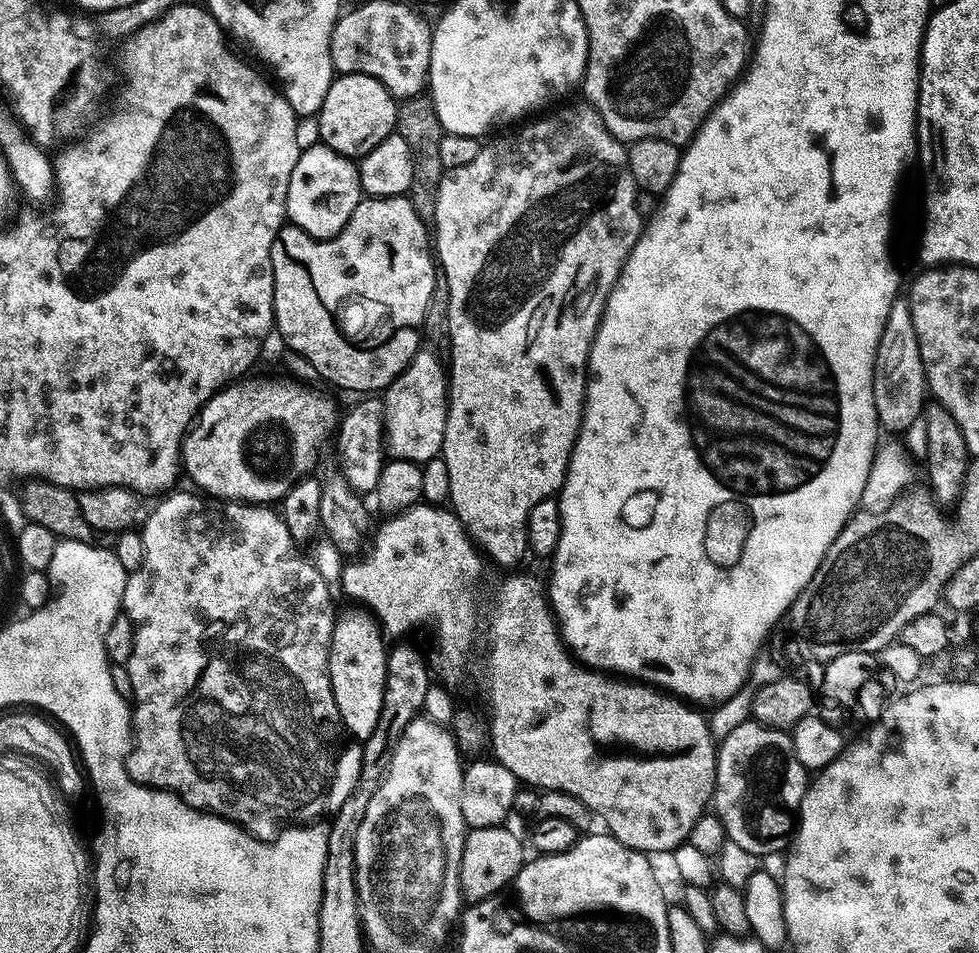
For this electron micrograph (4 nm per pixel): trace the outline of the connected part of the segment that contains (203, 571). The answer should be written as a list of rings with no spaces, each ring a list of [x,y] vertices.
[[[177,490],[169,491],[167,495],[165,495],[169,496],[166,497],[148,517],[146,517],[147,515],[143,517],[143,520],[145,519],[144,528],[142,527],[142,535],[144,537],[144,567],[129,572],[128,581],[124,587],[122,612],[123,615],[130,618],[133,628],[136,629],[136,633],[134,634],[134,650],[130,654],[126,665],[128,673],[130,674],[132,700],[134,701],[134,739],[132,749],[128,752],[128,759],[126,761],[128,777],[134,782],[144,784],[148,788],[158,788],[165,792],[173,793],[179,796],[185,804],[189,804],[192,808],[198,808],[201,812],[211,812],[213,816],[220,816],[224,820],[230,820],[258,840],[274,840],[280,835],[286,822],[304,822],[309,819],[309,817],[307,818],[308,811],[310,811],[315,804],[317,806],[318,801],[328,791],[328,786],[332,778],[334,749],[337,747],[336,728],[338,732],[338,725],[340,724],[338,702],[334,702],[334,690],[330,686],[330,670],[328,669],[330,646],[332,645],[332,631],[338,619],[338,611],[336,612],[335,606],[332,605],[333,589],[323,580],[318,570],[315,569],[313,561],[309,559],[307,555],[304,557],[303,554],[300,553],[301,545],[290,534],[290,530],[286,530],[286,522],[275,507],[261,506],[247,502],[217,502],[215,499],[205,498],[195,491],[192,491],[193,493],[176,491]]]

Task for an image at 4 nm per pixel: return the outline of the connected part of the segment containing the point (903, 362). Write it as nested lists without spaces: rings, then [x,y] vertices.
[[[907,299],[895,300],[886,318],[886,326],[882,330],[882,338],[878,342],[876,351],[872,393],[874,394],[876,418],[881,429],[889,428],[892,432],[904,434],[910,422],[921,419],[925,411],[924,396],[929,395],[928,377],[924,374],[918,334],[914,330],[914,318]]]

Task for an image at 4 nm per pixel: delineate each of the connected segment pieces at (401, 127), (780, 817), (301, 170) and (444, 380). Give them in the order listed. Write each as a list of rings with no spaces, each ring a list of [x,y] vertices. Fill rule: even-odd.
[[[427,95],[409,96],[399,101],[396,110],[396,133],[410,146],[410,158],[414,166],[414,178],[410,189],[410,199],[418,218],[426,226],[436,223],[436,195],[440,179],[445,174],[442,157],[438,154],[438,142],[444,136],[444,129],[440,126],[440,119],[431,99]]]
[[[750,718],[742,726],[730,730],[730,734],[726,734],[726,738],[719,741],[716,753],[716,789],[712,791],[710,804],[731,843],[742,846],[742,850],[750,850],[750,854],[767,858],[775,852],[783,853],[789,847],[798,823],[800,803],[809,783],[809,769],[804,768],[802,762],[798,762],[791,735],[778,728],[757,724]]]
[[[323,142],[301,151],[298,166],[290,174],[287,219],[291,223],[316,240],[333,240],[344,229],[361,199],[360,170],[355,159],[330,150]]]
[[[428,346],[421,347],[414,358],[398,374],[393,384],[389,384],[382,396],[384,402],[384,435],[386,448],[395,459],[409,460],[423,466],[427,460],[437,459],[444,450],[444,431],[448,417],[448,378],[446,364],[439,360]]]

